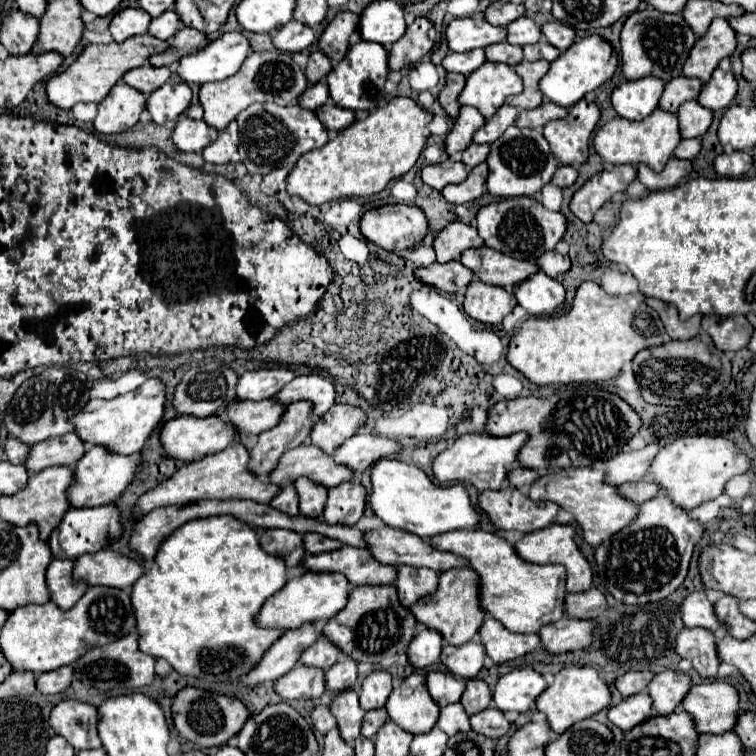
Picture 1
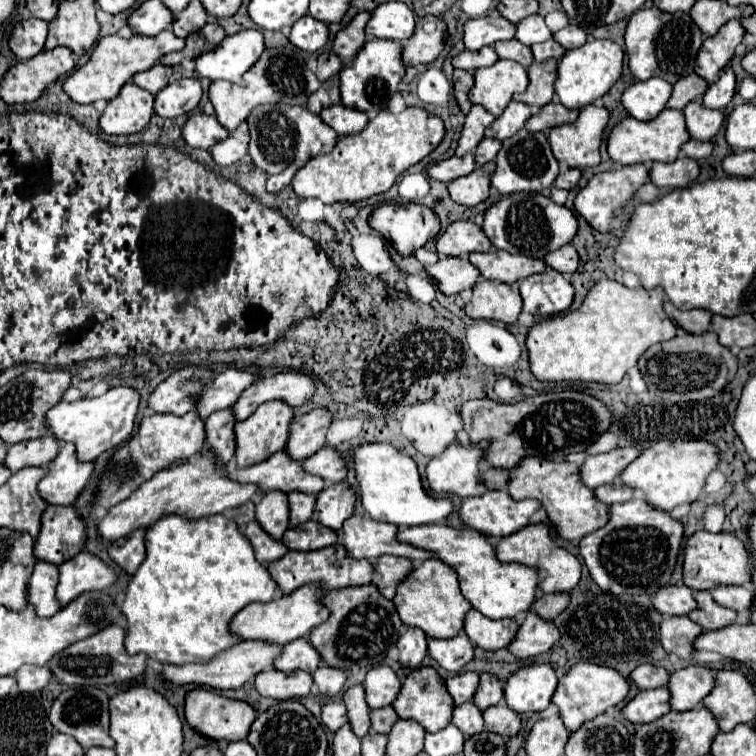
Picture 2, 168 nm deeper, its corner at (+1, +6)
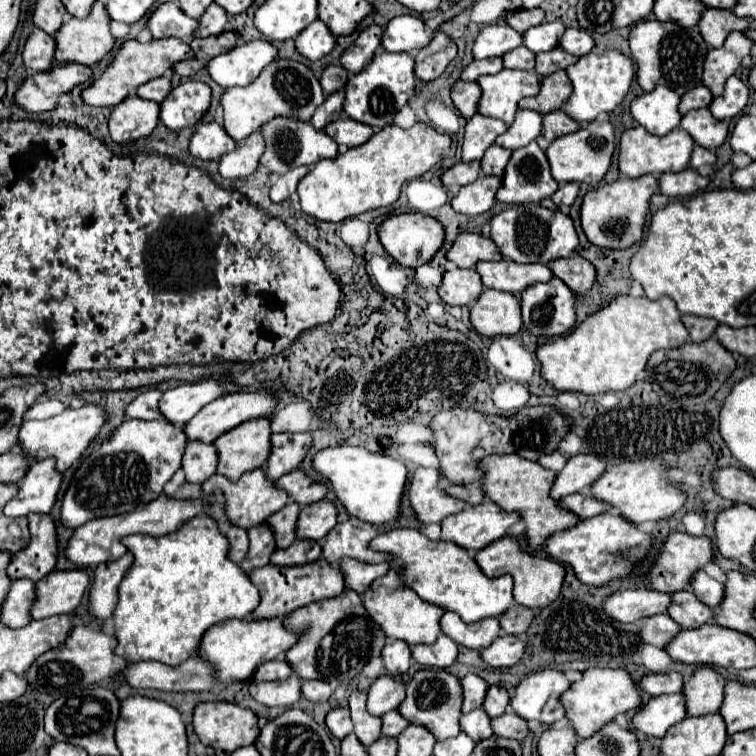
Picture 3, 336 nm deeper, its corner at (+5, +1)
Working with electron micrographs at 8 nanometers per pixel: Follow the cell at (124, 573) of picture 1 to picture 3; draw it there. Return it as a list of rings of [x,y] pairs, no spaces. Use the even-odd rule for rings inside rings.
[[[63,569],[37,581],[37,601],[31,609],[33,619],[73,613],[89,587],[89,575],[83,569]]]

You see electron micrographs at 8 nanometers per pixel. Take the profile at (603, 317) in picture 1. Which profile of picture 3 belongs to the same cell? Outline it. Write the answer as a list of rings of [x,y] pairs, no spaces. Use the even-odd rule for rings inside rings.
[[[617,295],[611,299],[607,307],[589,315],[573,331],[559,335],[557,339],[537,347],[537,359],[541,363],[541,377],[547,383],[551,383],[557,391],[573,391],[573,393],[585,393],[585,395],[623,391],[635,383],[637,373],[645,369],[645,363],[653,351],[675,349],[687,341],[689,333],[683,327],[679,317],[681,313],[675,309],[675,301],[671,297],[661,297],[657,301],[651,301],[647,297]]]

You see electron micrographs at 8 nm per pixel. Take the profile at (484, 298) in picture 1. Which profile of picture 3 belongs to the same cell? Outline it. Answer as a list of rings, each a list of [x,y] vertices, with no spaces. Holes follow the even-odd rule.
[[[485,289],[469,311],[471,325],[479,335],[515,335],[521,329],[521,305],[513,293]]]

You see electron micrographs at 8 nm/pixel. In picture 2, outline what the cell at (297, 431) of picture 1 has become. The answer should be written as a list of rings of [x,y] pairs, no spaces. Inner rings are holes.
[[[273,400],[255,410],[253,416],[247,420],[235,424],[235,458],[237,458],[237,468],[253,466],[263,462],[263,458],[269,458],[271,454],[279,452],[287,444],[287,432],[289,432],[289,422],[293,418],[293,408],[287,406],[285,402]]]

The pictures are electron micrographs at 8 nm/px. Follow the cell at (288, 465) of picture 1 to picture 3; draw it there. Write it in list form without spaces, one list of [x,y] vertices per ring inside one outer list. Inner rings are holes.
[[[253,469],[253,471],[247,471],[239,481],[229,481],[225,479],[223,475],[215,473],[213,477],[209,477],[205,483],[203,483],[203,493],[215,493],[215,491],[221,491],[225,495],[225,501],[227,501],[227,515],[231,519],[233,525],[239,525],[243,529],[247,527],[253,527],[257,523],[263,523],[269,515],[273,515],[275,511],[283,509],[289,501],[289,495],[285,495],[283,489],[275,487],[273,481],[269,481],[265,477],[265,471],[263,469]]]

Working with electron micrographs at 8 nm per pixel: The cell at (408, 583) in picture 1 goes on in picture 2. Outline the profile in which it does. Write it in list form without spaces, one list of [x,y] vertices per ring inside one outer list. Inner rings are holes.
[[[383,556],[375,560],[373,566],[377,572],[377,580],[373,580],[373,584],[379,586],[379,592],[389,600],[395,596],[397,584],[409,574],[409,570],[413,570],[413,564],[399,556]]]

